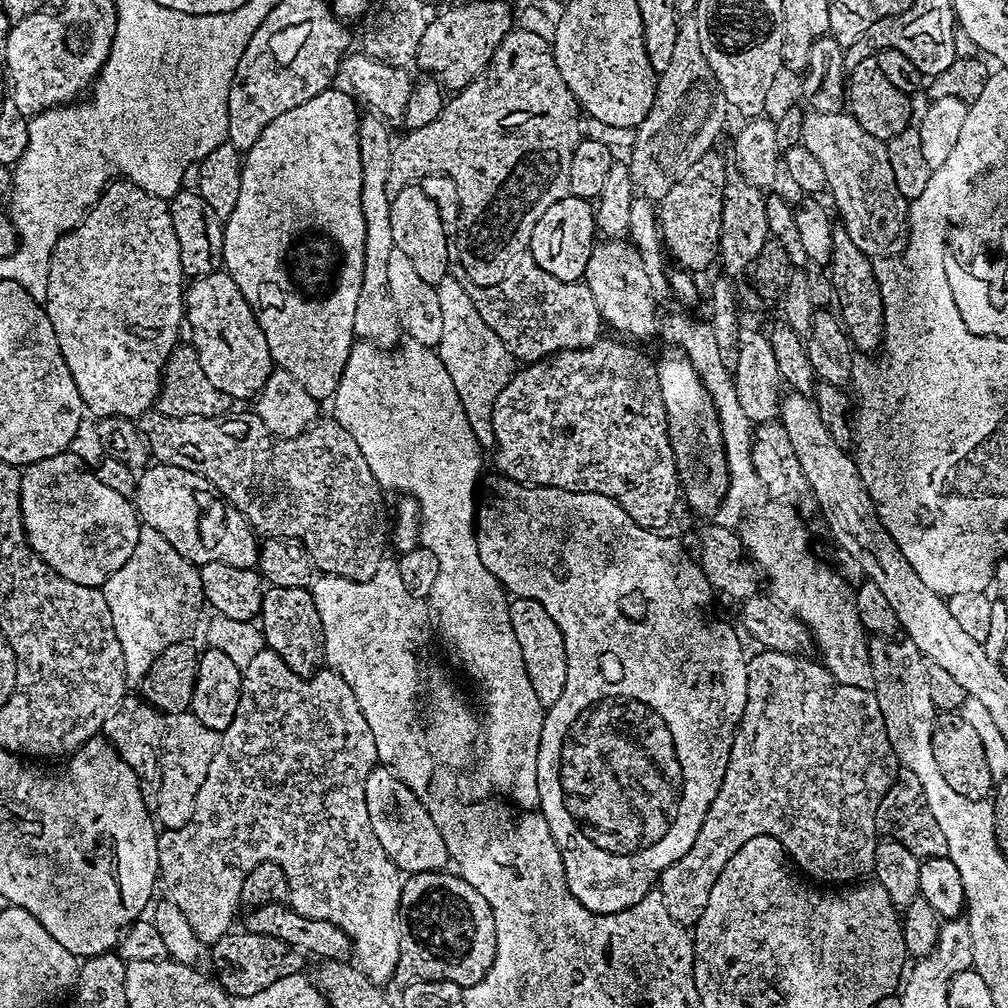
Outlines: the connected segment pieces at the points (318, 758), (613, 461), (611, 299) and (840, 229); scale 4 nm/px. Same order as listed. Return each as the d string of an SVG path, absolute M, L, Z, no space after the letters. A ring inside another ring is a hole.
M264 647L259 654L254 657L250 666L242 669L240 677L240 701L238 702L238 710L234 714L234 722L230 722L230 726L226 731L220 733L220 745L214 754L214 762L210 762L210 770L206 770L206 782L202 782L202 790L198 790L198 798L194 802L194 814L190 814L190 818L177 828L165 828L157 835L158 842L158 866L160 867L159 879L168 887L166 892L167 899L174 901L178 906L178 910L182 910L182 914L186 914L186 918L190 921L190 926L194 930L194 934L198 934L201 945L211 946L218 942L220 936L225 936L233 927L232 919L236 916L236 904L240 900L240 891L242 890L242 882L244 881L244 873L251 870L255 864L261 864L266 860L270 860L282 866L282 870L286 874L286 882L288 883L288 899L287 903L300 915L314 916L318 919L325 919L326 922L336 924L342 930L346 930L346 934L352 940L352 955L355 963L360 971L366 973L375 984L387 985L387 980L391 981L396 975L396 967L398 966L398 954L400 953L400 899L402 898L402 886L404 880L398 866L394 866L394 862L386 854L386 850L382 850L382 842L378 842L377 836L374 834L374 826L370 826L370 810L366 808L366 778L378 766L378 757L376 755L376 746L374 742L374 734L370 732L370 725L366 722L366 714L362 714L362 706L358 706L358 698L354 694L354 690L350 688L350 682L346 682L346 678L342 678L337 672L331 670L321 670L312 673L311 676L299 676L294 670L290 670L290 666L286 666L286 662L282 662L282 658L277 652L273 652L271 648Z
M601 338L590 348L570 348L554 352L543 360L531 361L530 370L521 367L518 370L518 378L514 378L514 384L512 384L514 388L504 388L502 398L496 399L502 400L502 408L500 408L498 401L494 402L492 429L494 432L498 432L498 437L502 436L502 440L496 440L496 442L502 442L502 446L494 446L495 471L510 480L518 479L520 472L522 472L522 484L531 484L541 488L565 488L571 492L598 492L620 504L622 510L626 510L626 514L630 514L630 518L634 518L634 522L638 526L653 530L663 529L662 526L671 518L676 503L682 500L682 484L680 488L681 473L678 471L676 451L672 448L672 442L668 434L668 415L662 400L662 390L658 382L656 365L657 361L655 359L651 360L646 353L639 352L638 349L631 348L630 345L623 344L620 340ZM562 382L566 382L568 388L554 388L554 386L560 386Z
M605 239L593 247L590 262L584 271L584 280L594 294L594 302L598 302L598 310L607 327L609 324L610 327L617 328L620 332L629 332L632 336L648 336L657 331L656 300L652 297L652 280L648 276L651 276L649 269L643 268L642 258L627 239Z
M833 223L832 237L834 246L830 261L830 275L835 307L838 309L844 329L848 332L848 338L852 341L853 349L860 354L875 353L884 343L884 303L882 290L878 286L875 263L866 253L858 250L858 246L854 246L843 224Z

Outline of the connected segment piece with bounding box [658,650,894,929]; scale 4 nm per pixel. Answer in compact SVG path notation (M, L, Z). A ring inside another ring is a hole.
M760 650L757 653L756 657L753 655L748 661L748 697L740 724L732 739L732 749L722 786L718 790L718 794L714 794L714 802L710 802L710 810L702 822L702 830L698 830L698 838L694 838L694 846L690 846L690 850L686 850L686 854L682 854L682 858L670 862L670 866L666 866L666 870L660 875L658 881L658 891L670 918L674 918L674 922L678 922L683 928L691 929L698 922L698 918L702 918L702 910L706 910L706 902L710 902L710 890L714 890L714 882L718 882L718 874L722 874L722 870L726 870L726 862L730 862L734 858L734 854L738 854L738 850L742 850L742 846L746 846L746 842L750 842L750 838L773 836L779 840L790 842L790 844L792 840L790 856L795 867L805 877L816 882L829 880L832 883L829 885L832 886L844 886L849 882L856 882L867 877L864 875L869 875L872 872L876 861L878 833L875 828L875 815L878 811L878 802L882 802L882 794L886 794L886 790L890 790L894 775L894 757L890 742L887 740L886 724L883 722L878 698L867 687L838 682L829 674L828 669L815 659L767 650Z

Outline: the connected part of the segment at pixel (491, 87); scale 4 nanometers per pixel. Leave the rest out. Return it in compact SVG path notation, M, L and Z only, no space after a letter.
M517 26L506 34L506 38L502 38L502 42L498 46L498 50L494 50L494 58L490 58L486 70L482 70L482 74L478 74L478 78L474 78L474 82L459 89L453 96L456 97L453 100L451 97L445 103L442 114L438 114L438 118L434 118L434 122L430 122L430 126L405 131L403 133L405 136L401 140L399 137L393 143L390 175L386 178L386 194L391 197L396 196L401 190L409 187L410 182L419 182L424 176L435 176L437 173L453 179L454 185L458 188L458 198L460 199L459 232L456 238L458 264L459 267L464 267L465 274L463 273L463 275L469 285L490 290L495 284L502 282L502 278L506 278L509 264L521 252L529 251L528 243L534 234L534 226L538 222L538 218L542 218L542 214L546 214L546 210L550 210L550 206L554 206L554 202L558 202L570 194L570 161L574 159L574 150L582 138L582 109L580 103L574 98L570 86L566 86L566 78L562 78L562 70L558 70L558 62L552 53L551 43L544 41L537 34L532 34Z

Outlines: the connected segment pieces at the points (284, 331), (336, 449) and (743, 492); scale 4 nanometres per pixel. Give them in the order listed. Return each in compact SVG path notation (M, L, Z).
M339 87L327 88L322 94L310 98L310 102L302 102L302 106L294 106L294 110L286 110L286 114L278 114L266 130L254 142L254 146L243 157L242 186L238 190L238 203L234 206L234 214L224 221L224 262L223 267L238 282L238 290L250 302L254 314L258 318L258 326L266 334L266 342L270 346L273 365L284 368L318 402L331 401L338 390L338 382L348 365L348 355L354 343L354 309L358 303L358 289L362 280L362 254L366 250L366 224L362 222L362 162L358 158L358 126L361 113L356 112L358 104L347 91L339 92Z
M149 410L139 416L138 427L142 435L146 438L149 453L159 463L182 466L182 470L190 470L191 472L197 472L205 476L218 489L220 495L229 504L233 504L252 523L257 533L263 534L265 537L289 536L295 540L301 540L312 556L313 565L321 573L350 578L351 580L369 580L370 578L374 578L378 566L386 558L387 552L384 551L389 551L390 548L390 508L389 505L388 508L384 505L385 489L380 487L380 483L376 481L374 474L370 474L370 466L366 466L364 452L358 450L356 438L348 433L348 429L341 426L334 418L327 418L328 420L324 420L324 418L317 419L316 423L312 427L307 428L302 434L298 434L294 438L282 438L281 436L270 434L270 430L266 430L266 425L262 422L262 418L258 418L255 411L248 410L245 416L236 415L228 414L220 419L211 416L174 418L155 410Z
M672 314L661 321L658 328L659 335L677 348L685 359L691 362L696 373L702 378L707 392L711 396L713 408L719 418L719 426L722 430L723 448L726 454L728 470L727 494L720 500L720 504L714 509L712 522L718 526L737 529L738 525L750 512L762 507L768 502L768 495L762 480L760 480L754 462L752 460L753 431L754 425L743 407L739 403L735 379L731 371L722 362L718 349L718 342L715 341L713 326L709 321L696 320L684 314Z

